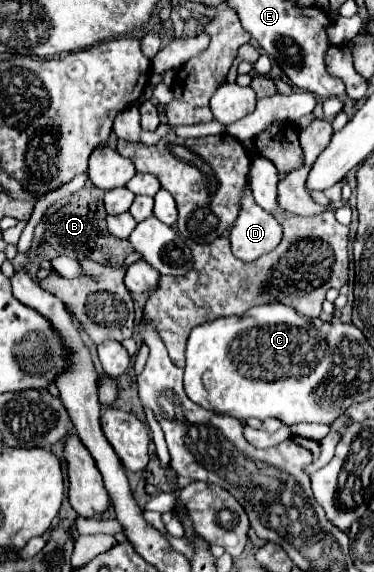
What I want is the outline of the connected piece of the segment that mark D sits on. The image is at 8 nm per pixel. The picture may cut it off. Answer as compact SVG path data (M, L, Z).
M245 186L241 210L229 234L233 254L243 262L253 262L271 252L281 242L281 226L277 218L263 208L257 208L251 188Z

